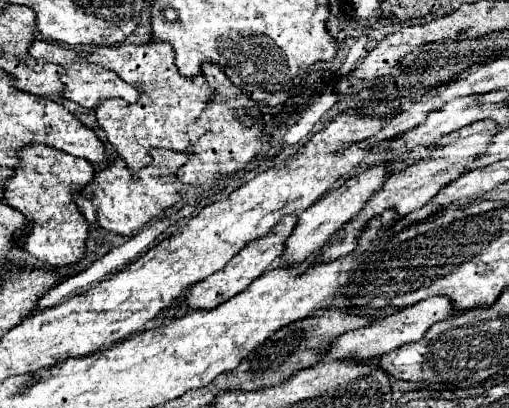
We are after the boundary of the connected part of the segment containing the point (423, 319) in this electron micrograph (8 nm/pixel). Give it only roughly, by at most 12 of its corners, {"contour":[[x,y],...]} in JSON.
{"contour":[[432,296],[342,334],[328,356],[372,358],[418,342],[456,314]]}

